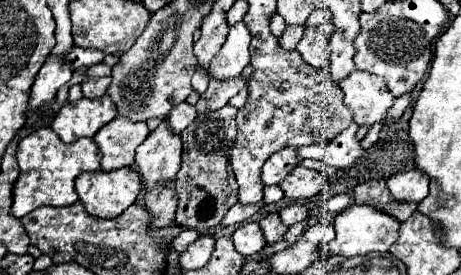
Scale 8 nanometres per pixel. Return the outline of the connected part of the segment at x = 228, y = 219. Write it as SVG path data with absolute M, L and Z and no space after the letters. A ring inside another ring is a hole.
M257 202L257 204L235 204L223 218L223 226L235 226L241 222L247 222L249 218L253 218L261 208L265 206L265 202Z

